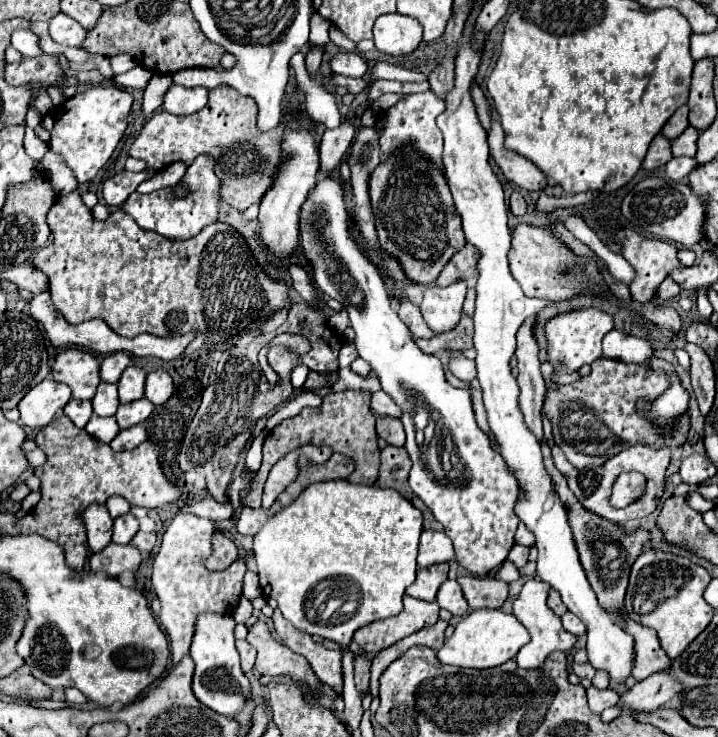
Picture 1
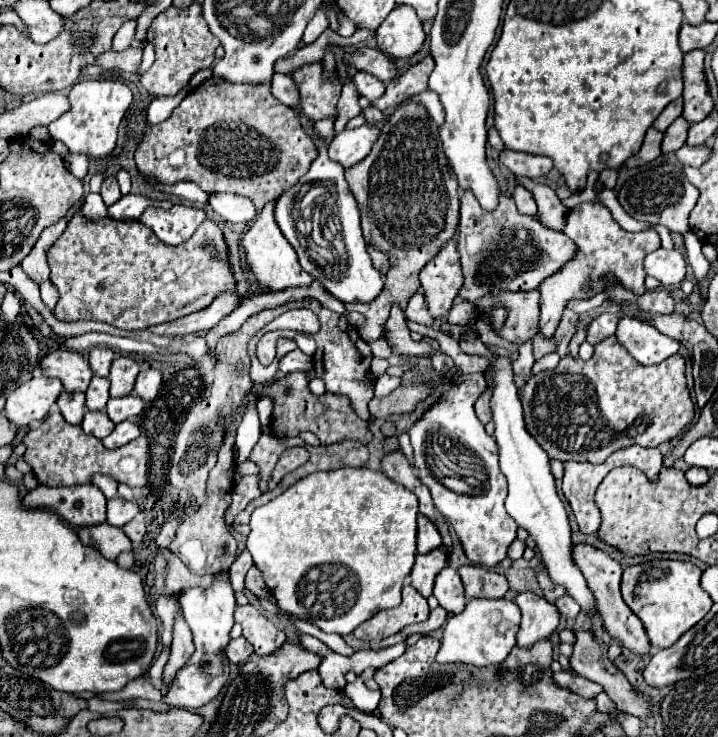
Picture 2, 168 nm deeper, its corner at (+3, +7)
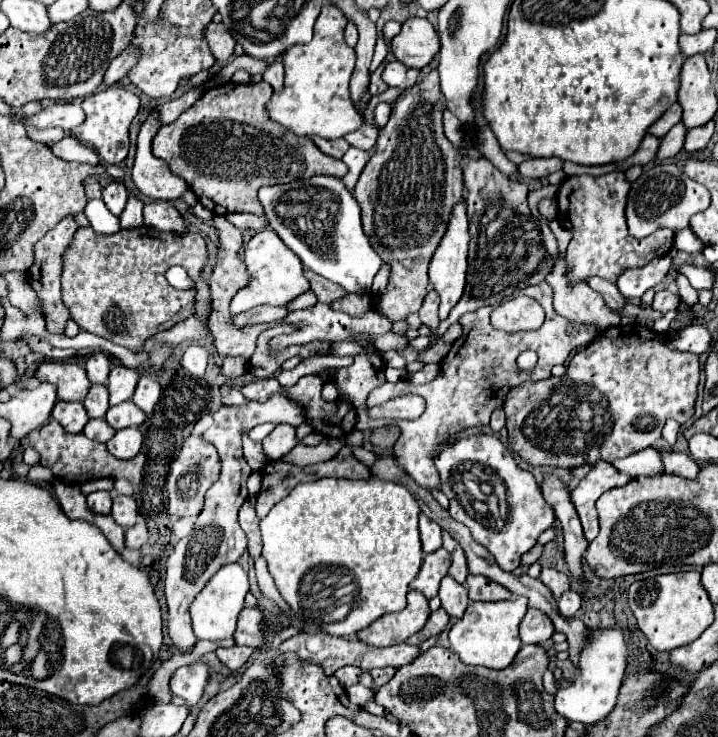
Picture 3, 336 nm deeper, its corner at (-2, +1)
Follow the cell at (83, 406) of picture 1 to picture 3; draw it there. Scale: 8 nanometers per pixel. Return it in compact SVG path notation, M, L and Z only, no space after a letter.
M57 401L53 407L51 417L63 425L67 433L81 433L83 427L89 421L89 415L85 413L81 403L71 403L71 401Z

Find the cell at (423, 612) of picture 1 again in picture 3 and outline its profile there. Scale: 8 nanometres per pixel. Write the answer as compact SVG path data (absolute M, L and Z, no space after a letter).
M409 591L407 593L407 607L399 613L387 613L379 617L369 627L361 629L357 637L363 643L373 647L391 647L395 643L403 643L407 637L423 629L429 619L429 603L423 593Z

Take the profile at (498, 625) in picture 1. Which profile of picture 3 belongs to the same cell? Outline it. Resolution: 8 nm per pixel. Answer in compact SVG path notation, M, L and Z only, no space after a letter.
M513 597L509 601L495 601L495 603L471 603L465 615L449 631L451 651L457 653L465 665L481 665L489 669L509 667L517 651L521 649L517 627L525 611L527 611L525 597Z

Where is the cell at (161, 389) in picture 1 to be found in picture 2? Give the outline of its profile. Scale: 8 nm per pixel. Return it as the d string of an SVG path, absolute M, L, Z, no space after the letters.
M146 367L146 369L142 369L140 375L138 375L134 391L136 391L136 395L138 395L140 399L152 401L152 399L158 395L160 385L162 385L162 373L160 373L158 369L154 369L154 367Z

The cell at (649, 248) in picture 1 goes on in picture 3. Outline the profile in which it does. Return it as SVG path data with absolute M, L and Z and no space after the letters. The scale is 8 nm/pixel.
M615 171L603 177L579 175L565 177L559 185L559 223L565 225L573 241L567 249L567 263L571 265L567 277L571 283L587 281L591 275L601 275L603 279L615 283L619 271L627 267L643 267L657 255L667 255L673 247L673 231L659 229L645 239L635 239L629 235L625 225L625 205L631 183L625 179L623 171Z

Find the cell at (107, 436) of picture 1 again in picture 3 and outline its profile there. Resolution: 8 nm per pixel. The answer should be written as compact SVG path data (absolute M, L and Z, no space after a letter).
M101 417L101 419L89 419L89 423L85 425L83 429L83 435L93 439L93 441L99 441L99 443L107 443L115 431L109 427L109 423Z

